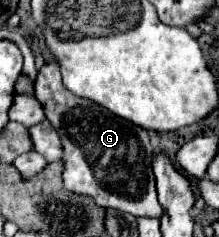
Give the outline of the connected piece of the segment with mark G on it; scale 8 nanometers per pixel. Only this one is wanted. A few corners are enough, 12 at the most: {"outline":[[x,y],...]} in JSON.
{"outline":[[34,86],[60,132],[64,188],[160,218],[148,130],[62,86]]}

